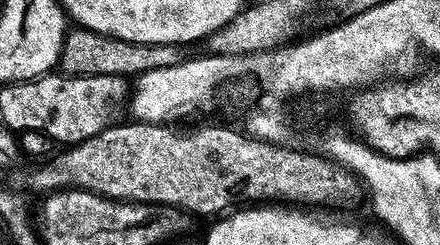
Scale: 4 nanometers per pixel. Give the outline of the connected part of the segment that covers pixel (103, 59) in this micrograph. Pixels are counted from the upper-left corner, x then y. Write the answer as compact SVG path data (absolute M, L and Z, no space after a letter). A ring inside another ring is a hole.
M72 29L65 37L60 71L70 76L135 78L145 72L169 69L185 59L184 49L173 44L135 44L111 36L99 35L89 29Z

